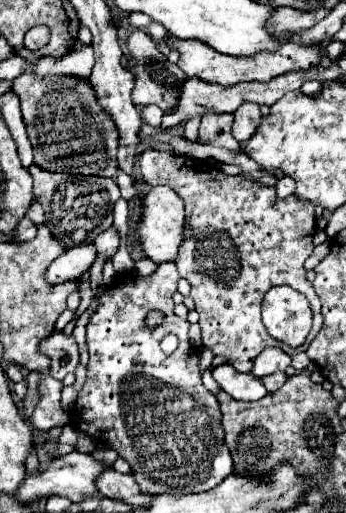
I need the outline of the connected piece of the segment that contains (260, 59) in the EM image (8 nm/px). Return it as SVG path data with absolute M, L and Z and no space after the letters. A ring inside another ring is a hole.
M173 36L167 38L169 46L179 50L181 58L177 62L177 66L187 74L187 76L197 76L205 82L215 82L221 86L233 86L237 82L267 82L275 76L293 72L293 70L311 70L313 66L317 66L321 62L321 44L297 44L297 42L283 42L279 50L275 52L257 52L253 56L247 58L233 58L227 54L217 54L215 50L209 50L209 46L205 46L203 42L181 42Z

